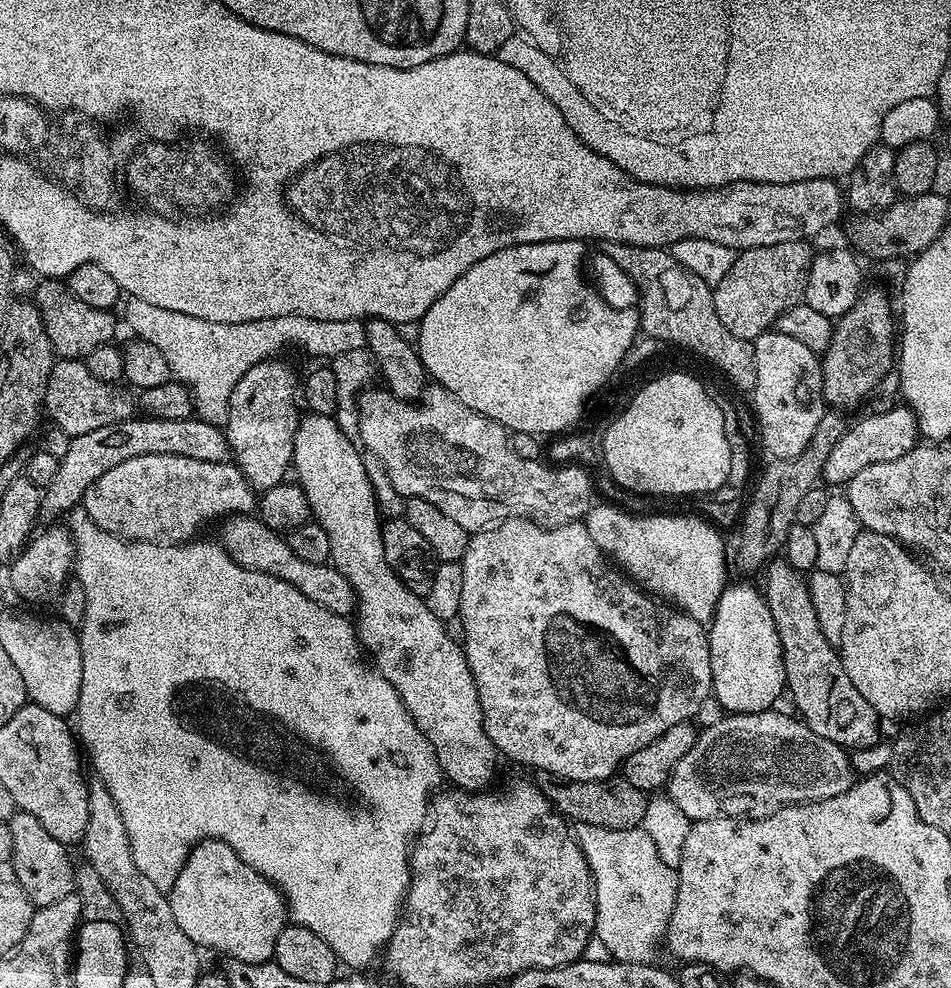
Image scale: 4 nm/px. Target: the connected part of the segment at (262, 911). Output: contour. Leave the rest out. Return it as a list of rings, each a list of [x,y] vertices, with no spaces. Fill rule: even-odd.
[[[201,840],[192,849],[192,855],[182,866],[171,892],[167,893],[170,910],[174,910],[174,922],[182,926],[182,934],[201,949],[213,948],[216,952],[229,952],[234,960],[251,964],[266,964],[273,959],[278,934],[286,926],[286,901],[270,881],[254,870],[230,846],[221,840]]]

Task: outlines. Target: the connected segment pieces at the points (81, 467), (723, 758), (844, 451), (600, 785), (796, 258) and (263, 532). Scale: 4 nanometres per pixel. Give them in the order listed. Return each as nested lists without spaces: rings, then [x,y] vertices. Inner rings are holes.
[[[148,416],[114,422],[90,434],[78,434],[67,441],[68,449],[60,456],[58,474],[54,482],[43,489],[40,501],[41,517],[48,522],[56,522],[67,517],[72,509],[83,501],[86,490],[122,462],[130,458],[142,458],[142,454],[178,454],[182,457],[198,458],[202,462],[229,463],[232,455],[225,429],[219,424],[211,424],[199,418],[154,418]]]
[[[776,711],[724,714],[721,715],[720,720],[714,722],[713,725],[705,727],[697,735],[694,746],[690,746],[690,754],[686,754],[686,758],[682,758],[682,762],[678,762],[678,766],[674,766],[672,777],[668,779],[666,785],[668,799],[672,800],[674,806],[678,806],[678,810],[682,810],[682,814],[686,814],[689,820],[693,822],[697,820],[714,820],[717,816],[761,820],[763,816],[774,814],[779,808],[784,808],[788,804],[809,804],[812,800],[829,800],[838,794],[842,794],[847,788],[852,787],[854,783],[854,764],[850,759],[849,753],[841,748],[839,744],[835,744],[818,734],[814,734],[814,730],[807,728],[804,725],[804,721],[795,715],[792,715],[793,717],[787,716],[784,712]]]
[[[899,406],[889,412],[876,412],[873,416],[864,416],[857,424],[853,423],[838,438],[834,450],[830,450],[830,458],[826,458],[823,483],[847,485],[849,480],[858,474],[858,470],[866,470],[866,466],[874,466],[878,462],[894,462],[894,458],[902,458],[911,448],[917,447],[921,439],[918,417],[913,414],[911,408]]]
[[[536,772],[534,783],[561,816],[576,824],[593,824],[610,830],[630,830],[643,825],[649,797],[623,778],[561,780],[558,774]]]
[[[795,240],[794,242],[778,242],[778,246],[758,246],[743,249],[730,266],[726,278],[714,286],[714,310],[718,310],[718,318],[722,318],[722,326],[730,330],[730,334],[743,340],[756,341],[761,334],[775,325],[776,319],[790,306],[804,300],[804,291],[808,289],[808,279],[814,259],[811,243]]]
[[[245,514],[227,521],[228,524],[220,532],[218,543],[221,548],[228,552],[234,562],[238,562],[242,567],[250,570],[258,570],[262,574],[270,574],[274,578],[282,578],[290,582],[310,602],[318,602],[326,610],[345,618],[351,617],[356,611],[356,591],[350,582],[333,568],[331,563],[319,564],[318,562],[306,562],[303,558],[298,558],[294,550],[290,550],[287,539],[281,533],[270,530],[255,515]]]

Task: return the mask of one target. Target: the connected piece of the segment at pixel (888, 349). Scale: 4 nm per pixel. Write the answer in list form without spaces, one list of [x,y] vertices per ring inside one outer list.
[[[880,290],[863,291],[854,306],[837,319],[833,327],[831,344],[823,353],[821,368],[823,370],[823,394],[827,405],[845,410],[858,405],[882,380],[883,376],[893,369],[896,358],[896,327],[892,320],[892,308],[887,296]]]

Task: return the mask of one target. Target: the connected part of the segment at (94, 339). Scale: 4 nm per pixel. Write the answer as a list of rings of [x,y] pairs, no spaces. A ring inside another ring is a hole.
[[[44,278],[39,283],[34,303],[42,314],[46,334],[57,357],[66,360],[84,360],[93,350],[98,350],[98,346],[111,344],[117,339],[116,320],[109,309],[86,306],[82,298],[78,298],[68,289],[63,279]]]

